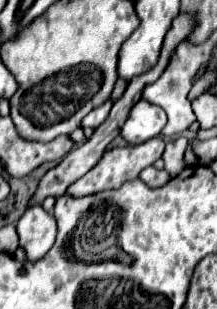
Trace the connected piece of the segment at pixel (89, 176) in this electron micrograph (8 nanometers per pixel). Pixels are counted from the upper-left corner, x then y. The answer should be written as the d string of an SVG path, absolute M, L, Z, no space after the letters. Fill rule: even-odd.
M151 138L149 142L143 142L143 144L137 144L137 146L121 146L121 148L111 148L107 150L101 160L85 174L81 176L75 184L71 184L67 188L67 194L69 196L87 196L87 194L95 194L95 192L101 192L101 190L111 190L111 188L119 188L123 182L127 180L135 180L139 176L139 172L147 166L151 166L157 158L161 158L163 154L163 140L161 138Z

